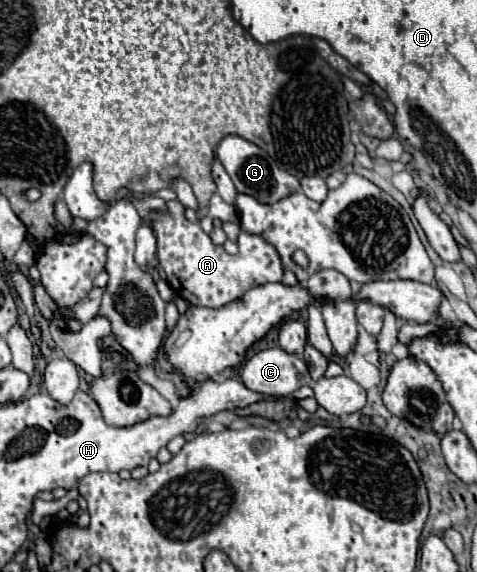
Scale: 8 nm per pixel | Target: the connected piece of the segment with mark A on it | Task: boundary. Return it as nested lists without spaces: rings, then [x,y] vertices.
[[[179,201],[167,203],[167,213],[153,213],[153,229],[157,233],[157,259],[159,267],[165,271],[171,289],[191,305],[219,309],[227,303],[243,297],[249,289],[281,281],[283,265],[281,259],[265,239],[241,231],[239,253],[229,255],[221,245],[213,245],[209,235],[191,223],[183,215],[185,207]]]

